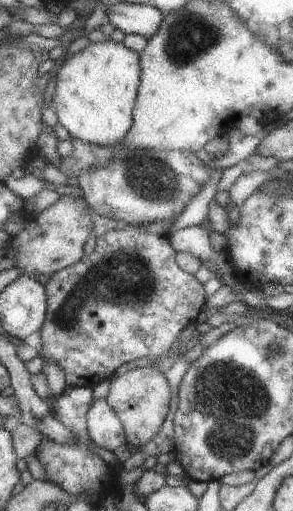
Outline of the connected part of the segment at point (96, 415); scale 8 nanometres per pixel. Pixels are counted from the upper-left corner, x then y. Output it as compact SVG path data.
M103 398L89 404L86 411L86 434L97 447L107 451L113 452L117 447L127 445L120 419Z

